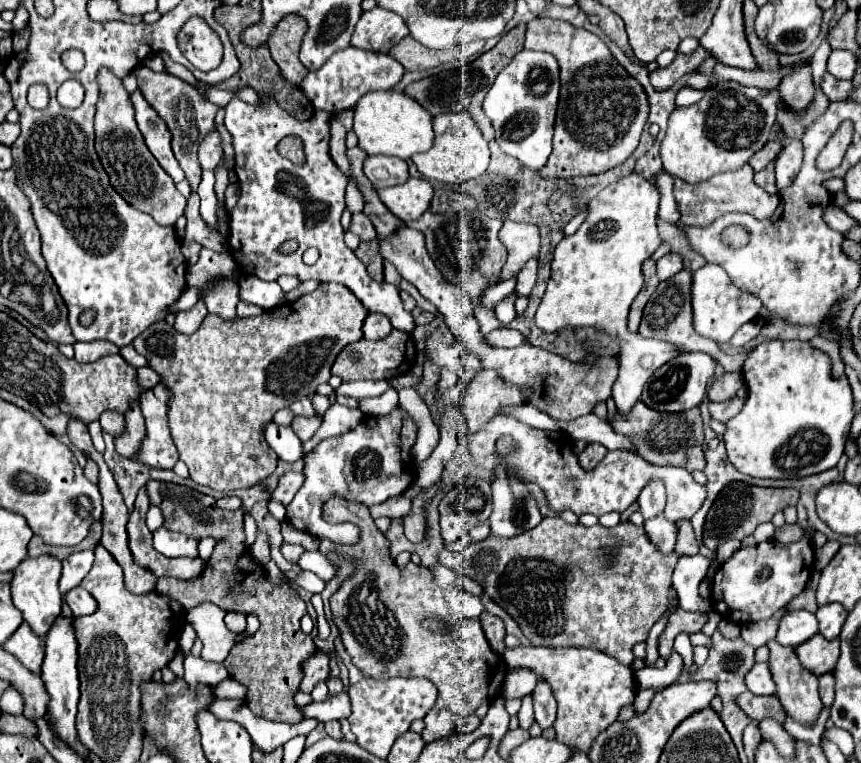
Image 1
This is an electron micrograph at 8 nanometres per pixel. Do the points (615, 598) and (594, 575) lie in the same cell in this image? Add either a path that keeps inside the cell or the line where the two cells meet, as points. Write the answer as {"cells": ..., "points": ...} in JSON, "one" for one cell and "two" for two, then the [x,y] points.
{"cells":"one","points":[[608,584]]}

